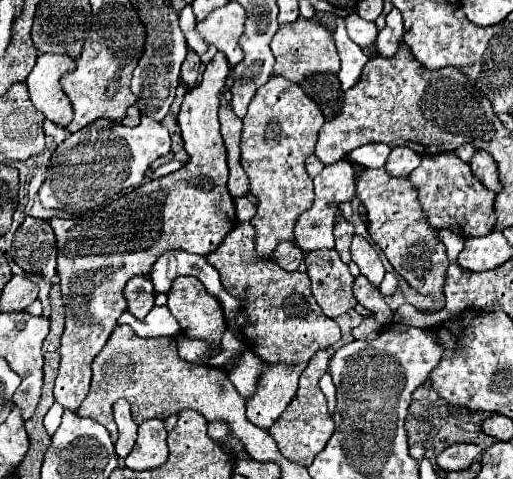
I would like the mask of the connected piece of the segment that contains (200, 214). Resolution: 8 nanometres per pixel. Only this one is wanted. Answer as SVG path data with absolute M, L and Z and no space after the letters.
M222 53L206 65L202 81L185 95L177 116L190 161L176 173L148 181L110 205L76 219L50 219L58 247L58 275L66 307L66 327L60 345L60 367L54 397L64 409L76 411L90 385L90 363L100 353L116 319L126 311L122 289L134 275L148 275L154 261L168 249L212 253L236 225L234 201L226 189L226 149L220 135L220 95L230 65Z

